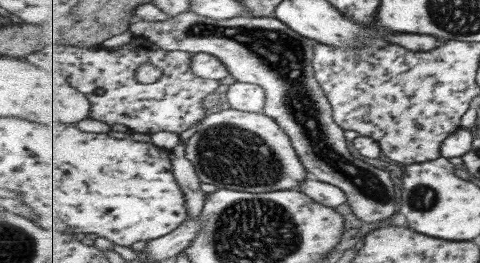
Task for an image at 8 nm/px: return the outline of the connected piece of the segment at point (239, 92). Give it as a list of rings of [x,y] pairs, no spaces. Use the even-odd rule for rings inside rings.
[[[236,80],[226,91],[230,107],[244,112],[262,113],[265,110],[266,91],[259,84]]]

